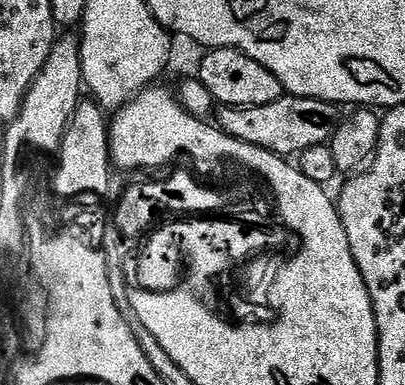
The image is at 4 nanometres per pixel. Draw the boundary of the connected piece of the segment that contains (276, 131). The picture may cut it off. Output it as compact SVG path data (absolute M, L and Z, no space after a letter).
M283 94L275 102L267 102L267 106L218 107L215 112L215 124L231 138L251 146L259 146L263 150L271 150L276 156L293 158L306 152L311 146L329 144L332 141L339 123L337 112L338 105L315 98Z

